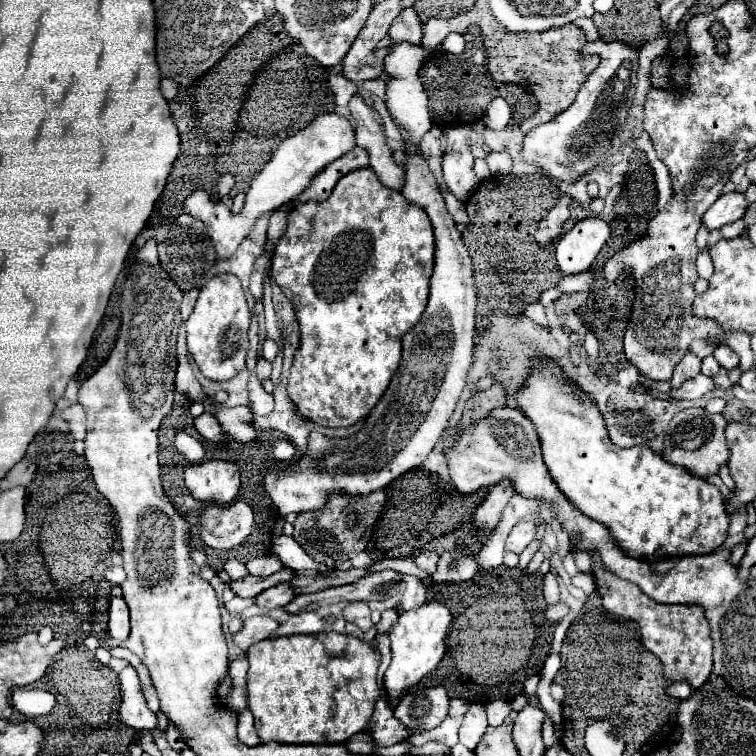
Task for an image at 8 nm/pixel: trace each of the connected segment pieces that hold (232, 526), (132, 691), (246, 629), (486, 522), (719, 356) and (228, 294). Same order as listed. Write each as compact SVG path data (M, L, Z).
M242 499L226 505L209 503L200 513L200 537L212 549L232 549L252 533L254 523L254 511Z
M126 665L118 675L122 683L122 703L118 709L120 721L132 729L152 731L156 727L156 715L146 705L146 699L140 691L136 669L132 665Z
M250 617L250 619L244 619L242 629L234 633L232 639L242 651L248 651L248 647L268 639L276 629L278 629L278 623L270 617Z
M502 479L502 483L496 483L492 487L492 491L488 493L488 497L484 499L484 503L476 509L474 523L478 527L482 527L486 535L490 535L490 531L498 525L498 521L502 517L502 509L506 507L512 493L514 493L512 483L508 479Z
M718 345L716 349L714 349L714 357L716 357L716 361L724 367L724 369L734 369L734 367L738 367L738 355L728 347L728 345Z
M226 273L212 277L200 289L196 307L184 327L188 333L188 349L194 355L194 361L204 377L212 381L228 381L246 367L250 311L244 299L240 279L236 275Z

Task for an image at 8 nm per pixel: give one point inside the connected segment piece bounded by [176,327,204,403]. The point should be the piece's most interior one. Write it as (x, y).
(186, 383)

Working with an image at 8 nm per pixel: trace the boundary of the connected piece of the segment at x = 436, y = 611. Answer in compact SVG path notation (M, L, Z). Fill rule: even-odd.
M426 601L424 605L410 611L402 611L398 615L398 621L390 629L392 663L384 673L384 685L390 695L388 699L396 699L404 693L404 689L416 685L422 677L436 669L436 665L442 661L446 653L446 633L450 631L450 623L452 613L440 601Z

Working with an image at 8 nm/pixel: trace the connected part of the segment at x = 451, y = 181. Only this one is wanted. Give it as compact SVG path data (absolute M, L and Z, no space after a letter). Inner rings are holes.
M464 125L460 129L452 129L452 131L444 131L448 145L446 145L446 153L442 157L442 169L444 169L444 179L448 189L460 199L466 201L468 193L478 187L478 177L472 169L474 157L470 153L470 139L472 127Z

